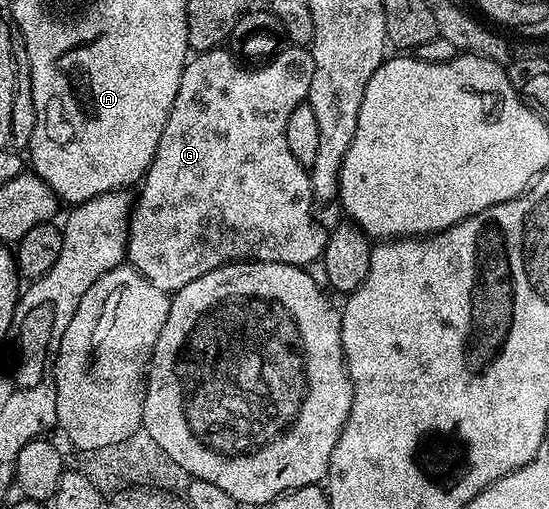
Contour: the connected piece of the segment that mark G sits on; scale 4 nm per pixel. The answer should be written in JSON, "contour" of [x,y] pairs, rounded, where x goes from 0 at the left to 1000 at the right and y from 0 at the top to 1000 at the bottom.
{"contour":[[[406,90],[342,116],[322,193],[315,193],[315,216],[308,216],[301,255],[293,255],[293,279],[286,279],[282,308],[251,363],[228,511],[295,574],[328,574],[352,546],[430,515],[557,523],[583,509],[594,489],[597,450],[583,440],[570,409],[566,417],[565,336],[534,310],[526,271],[519,271],[519,240],[554,204],[570,161],[565,100],[525,90],[477,130],[441,130],[450,132]]]}

